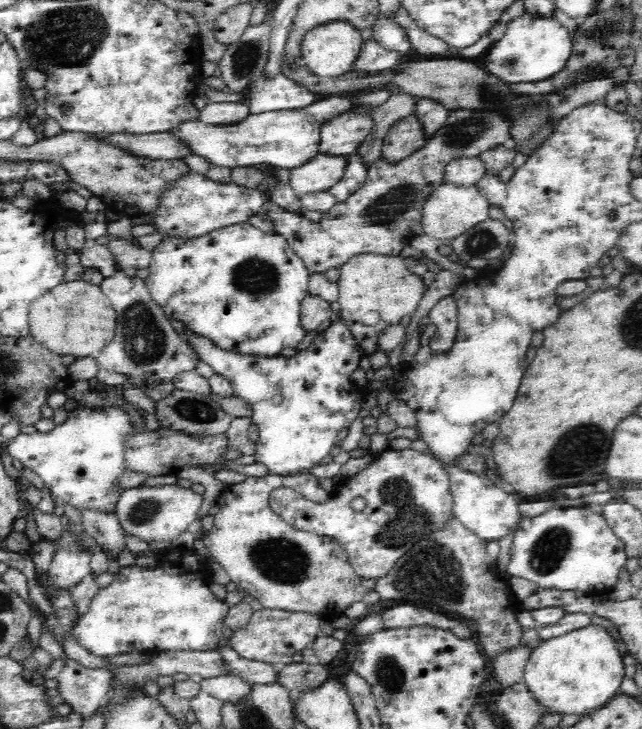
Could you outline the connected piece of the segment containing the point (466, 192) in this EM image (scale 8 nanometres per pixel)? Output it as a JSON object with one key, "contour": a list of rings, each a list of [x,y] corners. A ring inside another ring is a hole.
{"contour":[[[442,182],[433,187],[421,206],[419,224],[426,236],[434,240],[442,240],[447,244],[455,236],[464,234],[480,222],[485,222],[489,218],[488,212],[490,212],[489,204],[475,184],[462,186]]]}

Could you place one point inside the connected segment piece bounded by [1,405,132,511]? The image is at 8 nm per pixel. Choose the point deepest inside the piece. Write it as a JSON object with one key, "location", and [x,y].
{"location":[78,460]}

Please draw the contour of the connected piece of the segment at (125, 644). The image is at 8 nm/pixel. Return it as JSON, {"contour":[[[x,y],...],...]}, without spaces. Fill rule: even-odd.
{"contour":[[[186,546],[163,549],[156,553],[158,563],[156,566],[140,566],[136,562],[128,566],[120,566],[114,574],[112,582],[106,588],[99,589],[88,612],[78,617],[71,633],[88,653],[97,656],[120,656],[134,652],[149,651],[214,651],[220,655],[225,670],[228,673],[242,677],[251,683],[258,685],[270,684],[275,680],[276,664],[250,660],[242,657],[232,645],[222,646],[219,639],[223,637],[222,629],[228,605],[212,594],[210,584],[212,572],[208,566],[208,560],[200,556],[193,548]]]}

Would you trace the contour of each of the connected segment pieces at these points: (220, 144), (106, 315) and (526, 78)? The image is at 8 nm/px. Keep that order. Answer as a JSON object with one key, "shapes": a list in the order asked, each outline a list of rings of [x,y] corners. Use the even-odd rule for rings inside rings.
{"shapes":[[[[334,95],[318,100],[296,110],[278,110],[261,114],[250,114],[242,122],[232,125],[208,125],[198,120],[188,120],[166,131],[185,146],[189,155],[205,158],[220,166],[259,166],[291,169],[306,164],[317,156],[319,130],[330,120],[345,113],[356,113],[359,106],[349,103],[347,95]]],[[[84,279],[61,282],[46,294],[28,303],[29,335],[33,341],[54,354],[89,356],[112,338],[115,310],[102,287]]],[[[522,13],[514,22],[510,22],[508,32],[487,50],[484,58],[486,72],[500,81],[511,85],[515,83],[538,84],[549,78],[553,80],[567,65],[574,50],[572,34],[554,18],[534,18]]]]}

